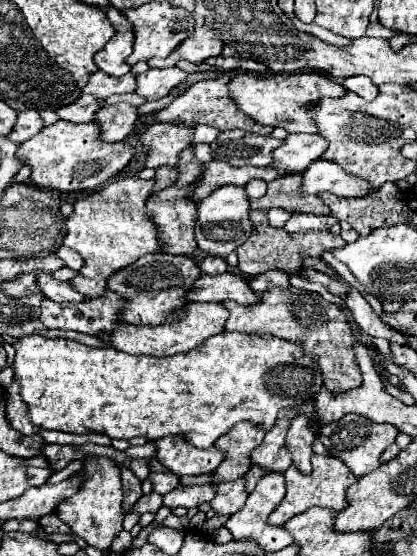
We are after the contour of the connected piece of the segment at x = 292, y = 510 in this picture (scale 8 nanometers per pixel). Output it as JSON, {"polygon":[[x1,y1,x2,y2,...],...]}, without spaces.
{"polygon":[[313,455,311,465,313,465,311,475,299,473,299,469,295,469,295,465,291,465,287,469,287,473,285,473,287,495,279,503,279,507,269,515,271,525,285,525,291,517,307,511,309,507,327,507,327,509,335,509,335,511,341,511,347,507,347,489,351,483,357,481,357,477,351,471,347,471,347,465,343,465,343,461,339,461,335,457,323,457,323,455]]}

